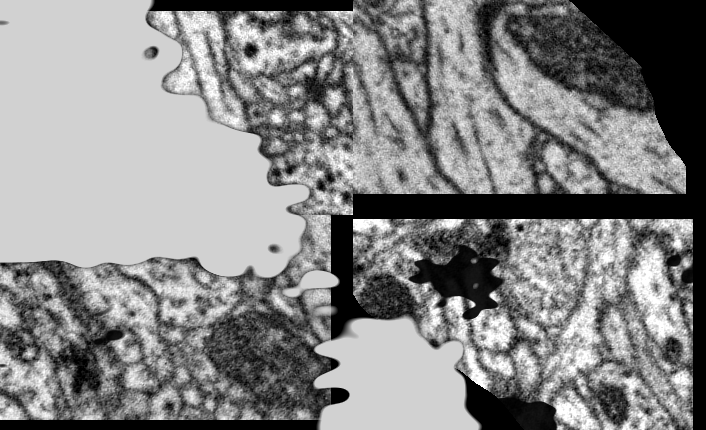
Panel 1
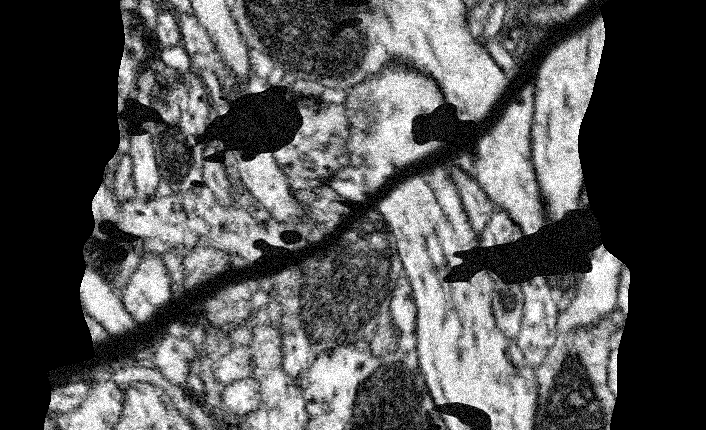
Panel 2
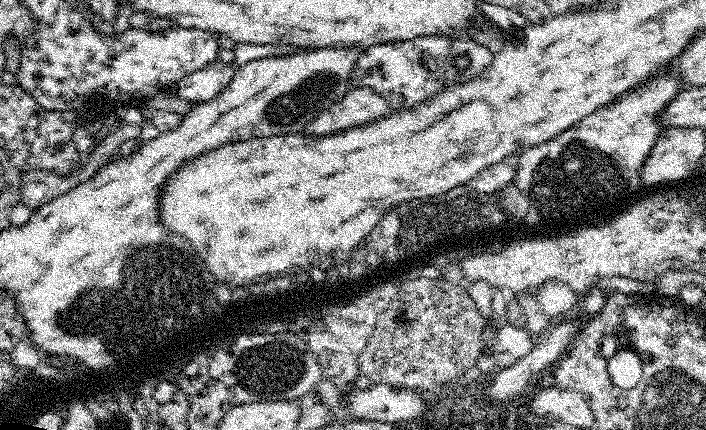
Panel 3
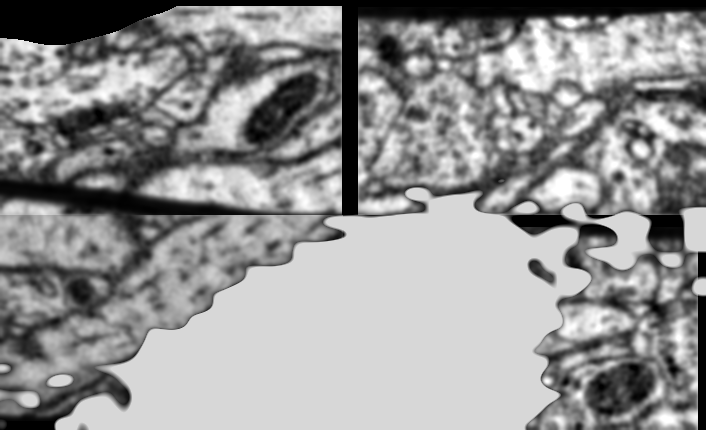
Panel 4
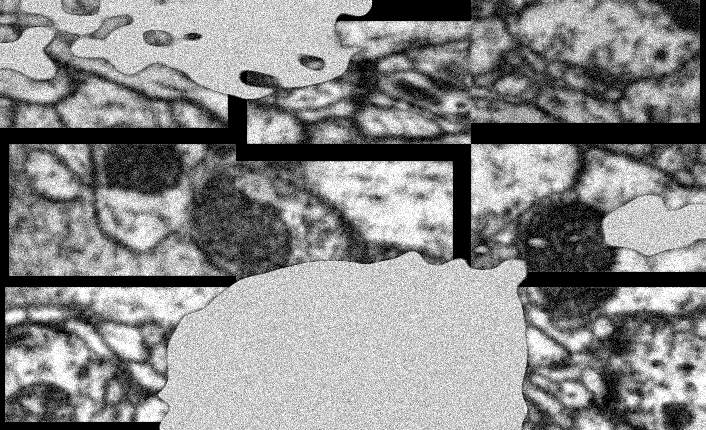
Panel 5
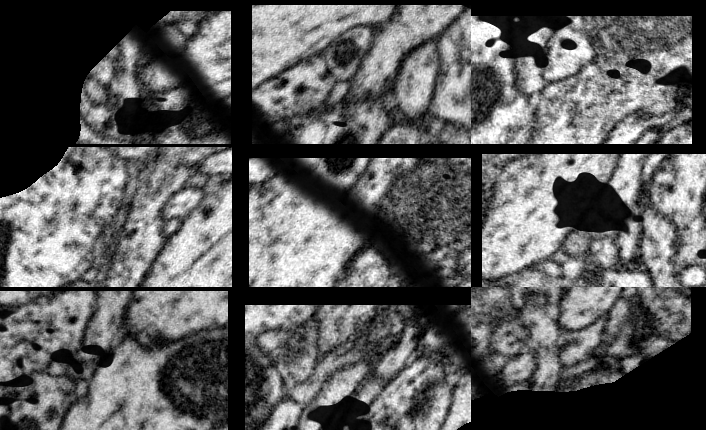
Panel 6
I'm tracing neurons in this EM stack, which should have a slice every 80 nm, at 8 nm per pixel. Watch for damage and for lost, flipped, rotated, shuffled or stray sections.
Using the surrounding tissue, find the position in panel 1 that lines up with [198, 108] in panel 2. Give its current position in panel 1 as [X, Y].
[663, 417]

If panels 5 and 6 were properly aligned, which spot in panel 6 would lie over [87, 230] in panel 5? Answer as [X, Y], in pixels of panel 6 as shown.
[563, 109]

